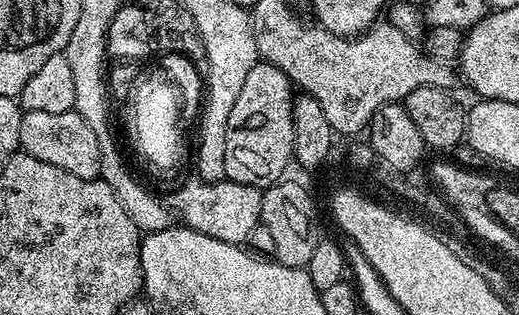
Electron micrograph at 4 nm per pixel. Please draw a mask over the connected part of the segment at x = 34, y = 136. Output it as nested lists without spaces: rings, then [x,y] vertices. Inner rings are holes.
[[[53,111],[23,112],[18,143],[21,152],[44,159],[44,163],[52,163],[52,167],[60,167],[60,171],[72,171],[72,175],[80,175],[80,179],[93,181],[101,174],[102,156],[96,131],[92,131],[85,119],[73,111],[60,115]]]

